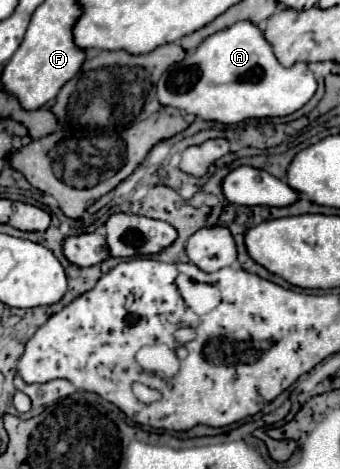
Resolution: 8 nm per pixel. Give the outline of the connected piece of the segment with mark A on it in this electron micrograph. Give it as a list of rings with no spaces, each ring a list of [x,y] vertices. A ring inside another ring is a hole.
[[[240,20],[208,36],[182,62],[170,66],[158,82],[158,100],[204,120],[236,124],[246,118],[292,114],[314,96],[316,86],[318,82],[306,62],[296,62],[290,68],[282,66],[260,26]]]

